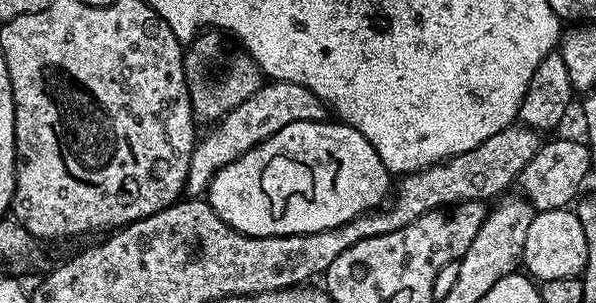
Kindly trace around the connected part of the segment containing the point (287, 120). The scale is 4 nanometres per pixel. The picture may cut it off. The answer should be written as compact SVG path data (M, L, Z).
M274 79L262 82L259 90L243 105L226 113L225 118L216 124L217 127L205 140L198 142L191 153L191 165L187 169L185 191L190 196L201 197L209 190L209 183L219 169L223 169L231 161L235 161L252 147L258 147L268 135L273 135L283 125L291 125L295 121L319 123L326 118L327 108L319 96L311 93L298 83Z

